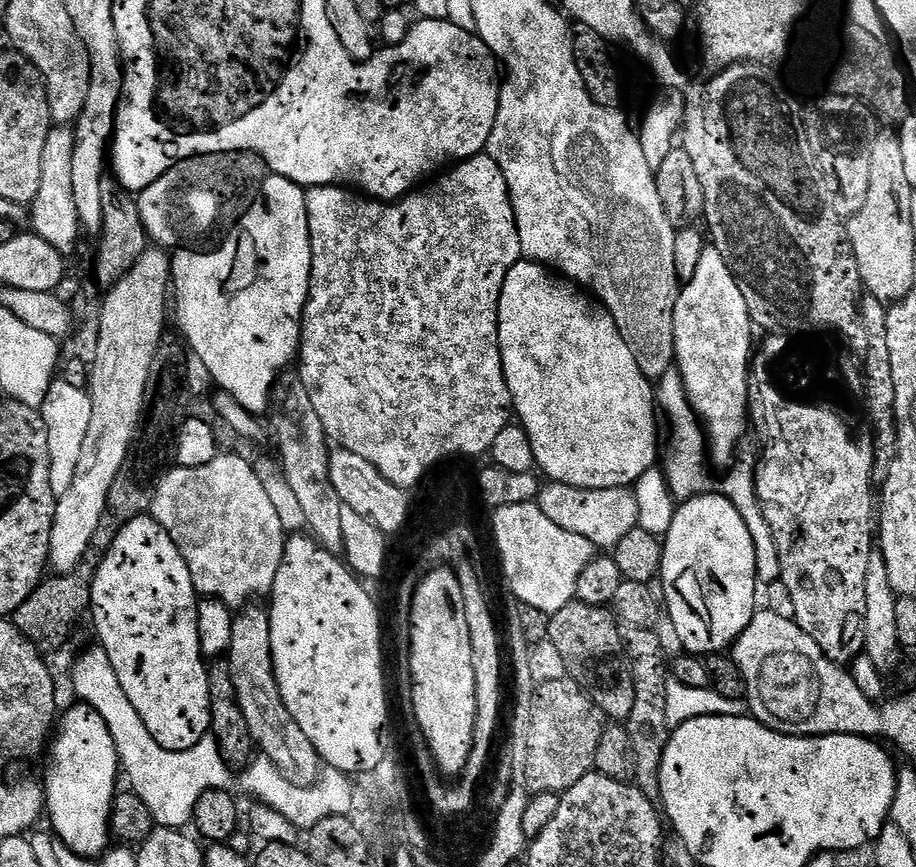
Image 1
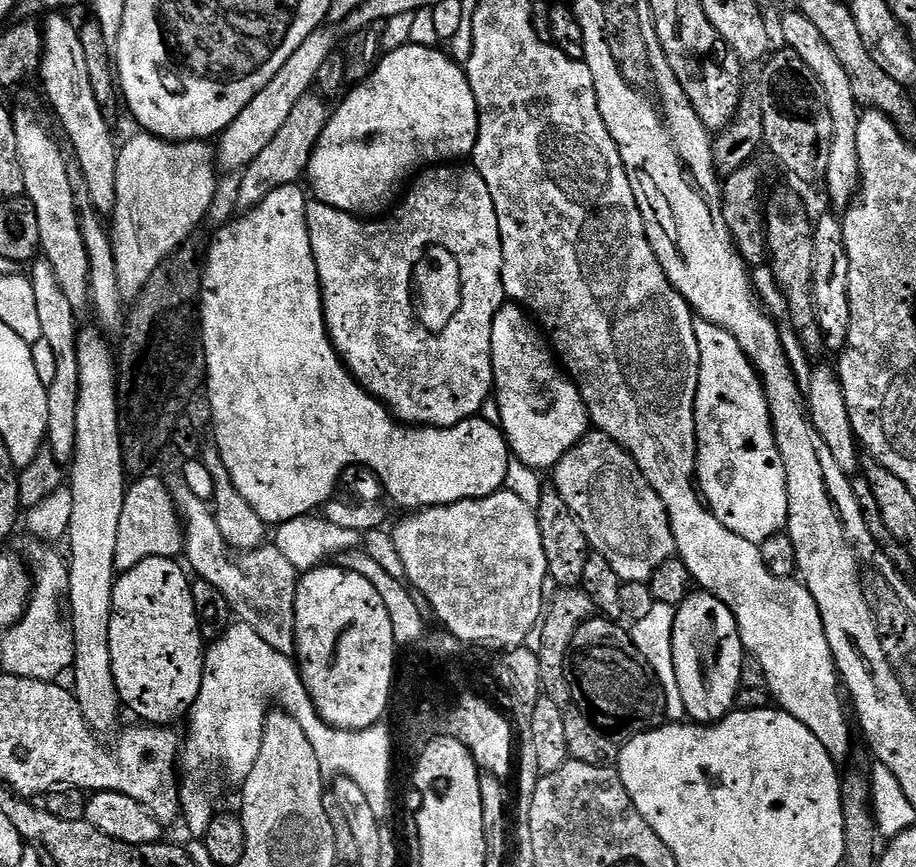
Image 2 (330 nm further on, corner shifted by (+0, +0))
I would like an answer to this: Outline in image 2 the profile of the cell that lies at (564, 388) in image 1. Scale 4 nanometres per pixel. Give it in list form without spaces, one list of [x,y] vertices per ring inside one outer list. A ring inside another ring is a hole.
[[[505,302],[501,304],[500,309],[496,311],[494,326],[492,327],[492,365],[494,366],[494,378],[496,379],[494,385],[494,399],[500,408],[499,427],[503,431],[504,439],[508,441],[508,447],[510,449],[511,455],[515,457],[515,459],[522,461],[526,467],[530,467],[535,470],[543,470],[542,468],[548,468],[548,470],[552,470],[555,469],[558,461],[563,456],[565,456],[565,454],[568,453],[568,451],[572,449],[582,437],[588,435],[590,431],[590,421],[588,418],[588,411],[582,402],[580,392],[577,390],[576,385],[572,383],[571,379],[569,379],[569,377],[565,375],[563,371],[561,371],[561,369],[558,367],[557,361],[553,359],[551,355],[549,355],[549,353],[546,351],[546,348],[546,353],[544,353],[543,347],[545,348],[545,345],[542,343],[541,333],[538,331],[537,325],[534,323],[533,317],[518,304],[511,302]]]

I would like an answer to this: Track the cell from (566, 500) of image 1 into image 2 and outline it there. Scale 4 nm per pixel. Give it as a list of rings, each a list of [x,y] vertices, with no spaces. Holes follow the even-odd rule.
[[[589,431],[558,461],[554,475],[554,487],[582,526],[591,551],[610,562],[621,582],[646,584],[662,562],[676,556],[674,534],[662,498],[654,494],[629,452],[606,433]]]

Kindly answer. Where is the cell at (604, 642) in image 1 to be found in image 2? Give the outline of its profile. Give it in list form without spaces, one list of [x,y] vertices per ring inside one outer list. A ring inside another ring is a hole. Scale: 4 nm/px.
[[[593,618],[587,620],[582,626],[578,626],[572,645],[568,647],[566,675],[568,687],[572,689],[572,704],[592,723],[613,737],[631,738],[643,732],[653,732],[655,728],[663,728],[668,720],[666,698],[658,678],[650,670],[646,658],[638,654],[631,635],[611,619]]]

